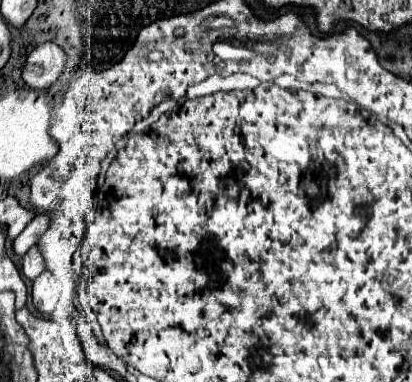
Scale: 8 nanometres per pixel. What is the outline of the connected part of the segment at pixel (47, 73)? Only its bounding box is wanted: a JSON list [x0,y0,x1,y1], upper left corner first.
[22,43,66,89]

